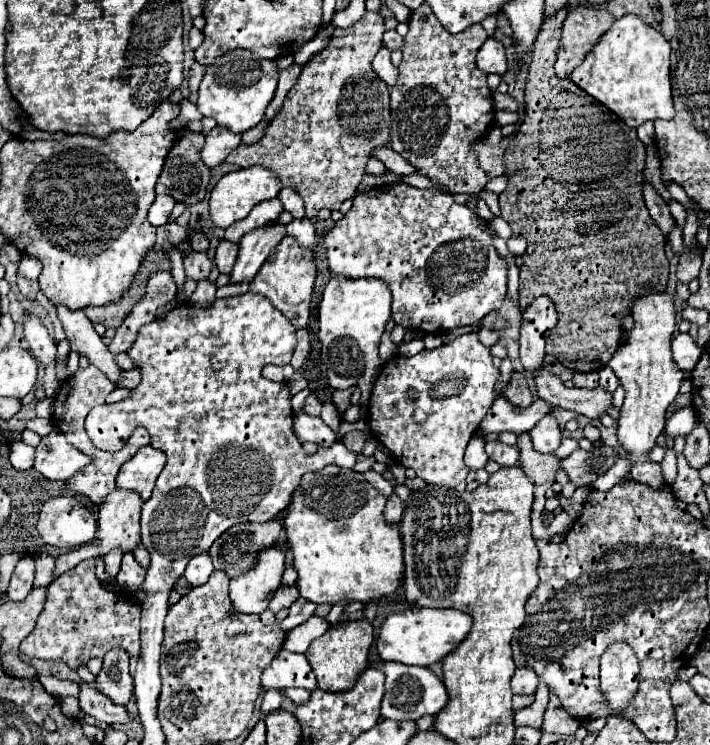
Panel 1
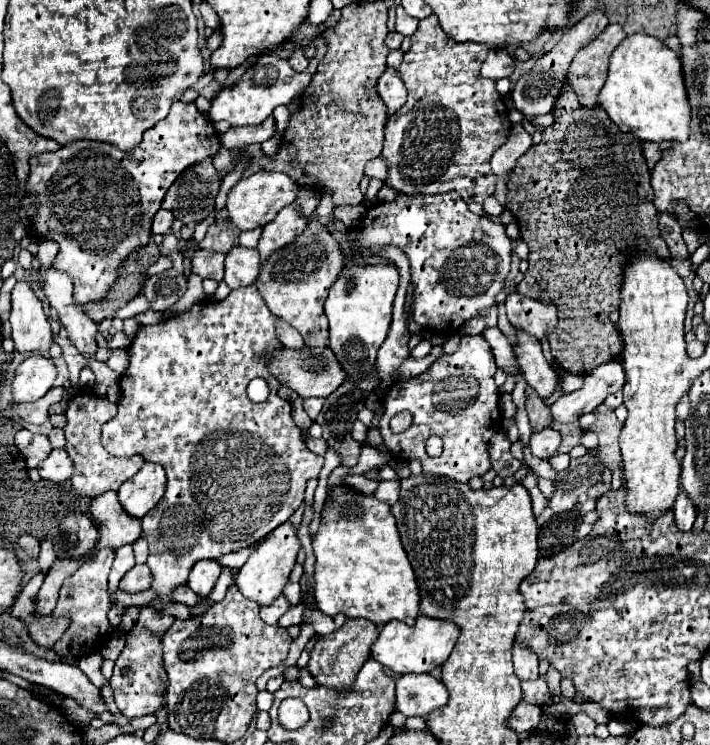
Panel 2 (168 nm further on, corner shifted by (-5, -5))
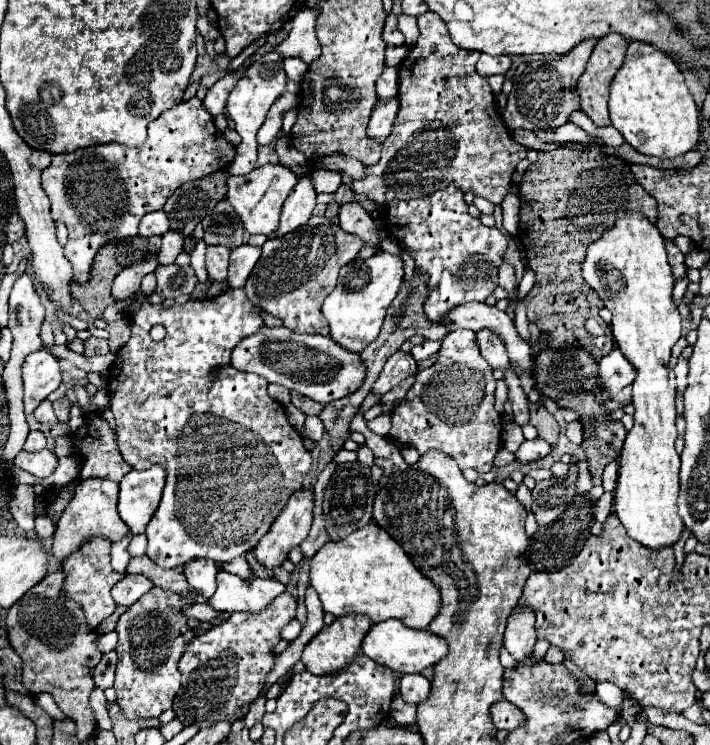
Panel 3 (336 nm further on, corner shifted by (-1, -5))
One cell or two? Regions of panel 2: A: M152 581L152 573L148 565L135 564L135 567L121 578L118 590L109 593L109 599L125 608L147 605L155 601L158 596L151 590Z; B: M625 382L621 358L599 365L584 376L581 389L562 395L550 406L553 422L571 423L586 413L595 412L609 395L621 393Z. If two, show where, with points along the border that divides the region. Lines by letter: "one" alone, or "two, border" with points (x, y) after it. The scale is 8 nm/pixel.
A: two, border (118, 590), (125, 592), (150, 590)
B: one

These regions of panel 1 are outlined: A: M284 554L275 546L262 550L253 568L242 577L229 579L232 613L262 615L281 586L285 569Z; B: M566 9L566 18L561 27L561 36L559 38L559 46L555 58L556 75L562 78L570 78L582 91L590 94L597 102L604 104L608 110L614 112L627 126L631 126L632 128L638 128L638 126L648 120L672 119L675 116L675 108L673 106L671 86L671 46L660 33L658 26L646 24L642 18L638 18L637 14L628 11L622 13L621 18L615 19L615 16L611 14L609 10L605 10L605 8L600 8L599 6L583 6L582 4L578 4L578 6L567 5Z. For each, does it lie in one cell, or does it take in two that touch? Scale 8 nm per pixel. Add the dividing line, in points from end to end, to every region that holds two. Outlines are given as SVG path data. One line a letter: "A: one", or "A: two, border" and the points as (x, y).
A: one
B: two, border (615, 19), (585, 53), (582, 60), (570, 72), (569, 77)

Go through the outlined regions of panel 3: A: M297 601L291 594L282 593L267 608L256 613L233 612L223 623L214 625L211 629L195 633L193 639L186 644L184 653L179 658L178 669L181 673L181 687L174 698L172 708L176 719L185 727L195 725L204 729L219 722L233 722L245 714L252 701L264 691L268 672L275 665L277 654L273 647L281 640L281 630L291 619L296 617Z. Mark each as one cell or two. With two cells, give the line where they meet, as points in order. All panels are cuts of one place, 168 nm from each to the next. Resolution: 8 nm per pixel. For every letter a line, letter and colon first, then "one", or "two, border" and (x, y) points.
A: one

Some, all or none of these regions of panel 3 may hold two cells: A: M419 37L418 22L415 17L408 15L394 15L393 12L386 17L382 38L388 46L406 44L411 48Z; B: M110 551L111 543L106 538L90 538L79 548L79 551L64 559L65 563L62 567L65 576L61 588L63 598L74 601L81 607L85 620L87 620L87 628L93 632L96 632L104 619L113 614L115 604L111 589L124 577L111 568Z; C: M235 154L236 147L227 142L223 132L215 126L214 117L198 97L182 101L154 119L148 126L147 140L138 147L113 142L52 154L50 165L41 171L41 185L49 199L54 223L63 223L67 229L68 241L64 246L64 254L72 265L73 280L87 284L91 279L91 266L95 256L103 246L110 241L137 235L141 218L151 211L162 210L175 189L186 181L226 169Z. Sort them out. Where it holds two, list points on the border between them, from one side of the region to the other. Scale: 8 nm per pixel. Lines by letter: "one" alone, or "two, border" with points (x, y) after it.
A: two, border (398, 15), (396, 17), (397, 27), (403, 35), (405, 43)
B: one
C: one

